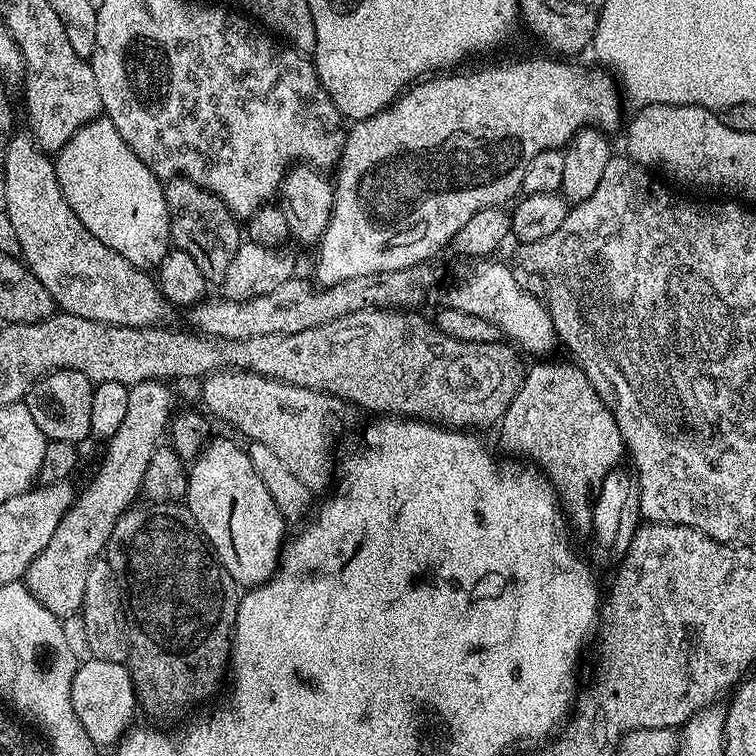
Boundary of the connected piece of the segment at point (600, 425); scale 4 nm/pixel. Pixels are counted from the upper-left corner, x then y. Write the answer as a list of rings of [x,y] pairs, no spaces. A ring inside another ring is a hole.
[[[548,358],[543,362],[533,363],[536,365],[525,371],[524,383],[504,415],[504,433],[501,434],[500,440],[510,451],[520,455],[517,457],[531,462],[547,476],[556,490],[569,525],[577,533],[580,531],[588,534],[592,531],[592,508],[599,486],[606,474],[621,463],[620,459],[625,459],[626,449],[614,414],[604,405],[604,399],[596,393],[596,387],[590,382],[590,378],[586,378],[579,364],[567,363]]]

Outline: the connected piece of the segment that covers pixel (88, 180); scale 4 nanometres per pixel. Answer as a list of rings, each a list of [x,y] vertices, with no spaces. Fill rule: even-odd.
[[[97,118],[79,128],[74,138],[70,138],[70,142],[66,142],[66,146],[55,153],[54,163],[56,177],[66,202],[72,207],[74,214],[78,214],[86,230],[90,230],[90,234],[98,238],[98,242],[106,242],[110,250],[118,250],[118,254],[122,254],[126,262],[139,268],[152,270],[159,266],[172,239],[164,184],[149,170],[146,162],[142,162],[138,154],[134,154],[134,150],[126,146],[126,142],[122,142],[122,134],[118,134],[114,122],[107,118]]]

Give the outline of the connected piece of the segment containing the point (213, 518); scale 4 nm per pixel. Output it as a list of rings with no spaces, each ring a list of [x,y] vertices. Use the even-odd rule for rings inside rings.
[[[215,440],[201,451],[191,465],[188,472],[186,507],[194,524],[196,520],[195,527],[210,545],[211,551],[228,577],[245,589],[255,588],[258,584],[267,584],[282,563],[282,549],[286,544],[286,521],[278,506],[274,506],[270,490],[262,486],[262,478],[258,478],[254,466],[250,466],[247,451],[243,447],[239,448],[232,440]]]

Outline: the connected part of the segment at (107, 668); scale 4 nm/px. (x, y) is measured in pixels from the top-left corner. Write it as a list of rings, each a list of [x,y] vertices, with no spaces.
[[[88,658],[74,674],[72,705],[78,722],[82,722],[94,743],[98,746],[115,745],[133,727],[132,715],[138,712],[138,697],[136,687],[132,685],[131,672],[118,662]]]

